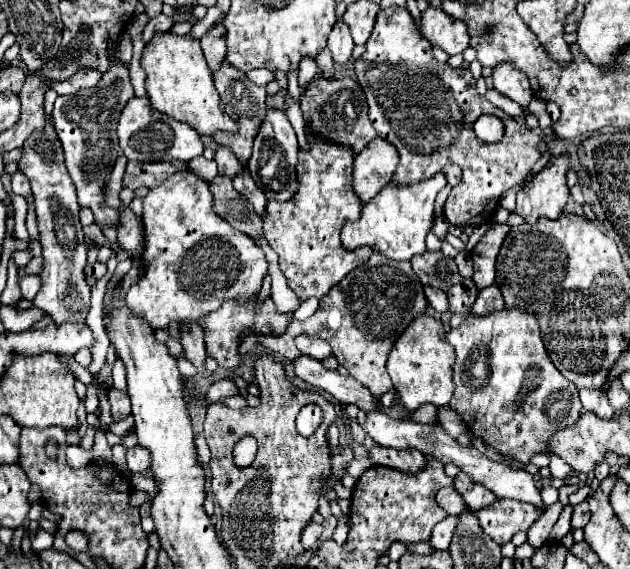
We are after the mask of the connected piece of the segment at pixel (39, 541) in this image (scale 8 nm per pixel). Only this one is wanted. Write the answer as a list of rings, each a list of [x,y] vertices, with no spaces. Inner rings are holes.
[[[37,529],[37,531],[35,531],[35,537],[31,539],[31,547],[37,549],[37,551],[41,551],[41,549],[49,549],[51,545],[53,545],[51,533],[47,533],[47,531],[43,531],[43,529]]]

